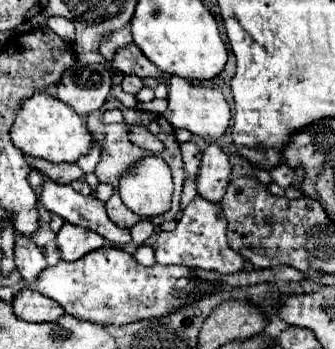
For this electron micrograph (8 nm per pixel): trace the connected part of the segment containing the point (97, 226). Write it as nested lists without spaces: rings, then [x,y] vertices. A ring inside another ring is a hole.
[[[46,180],[40,202],[46,210],[62,216],[66,222],[98,232],[116,248],[126,248],[130,242],[130,230],[116,228],[116,224],[112,224],[104,202],[96,200],[94,196],[82,196],[72,186],[60,186]]]

